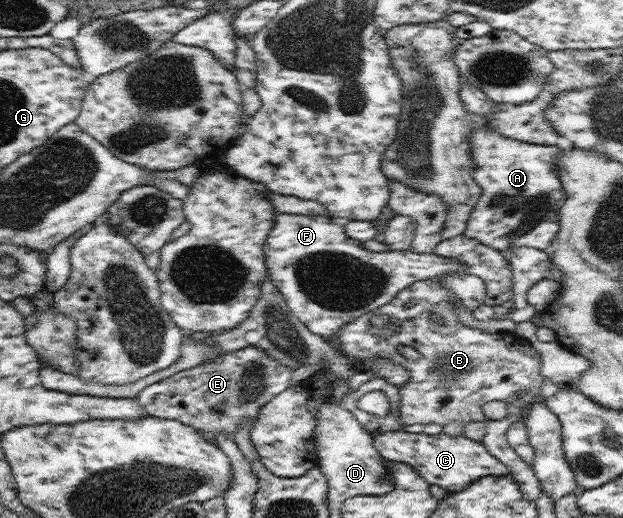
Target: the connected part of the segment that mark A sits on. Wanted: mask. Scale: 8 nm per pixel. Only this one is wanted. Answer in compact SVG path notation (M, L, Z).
M487 126L473 131L470 143L476 162L472 177L480 186L481 196L471 211L464 235L500 252L520 246L550 251L556 242L560 208L566 199L556 167L562 149L515 140Z

